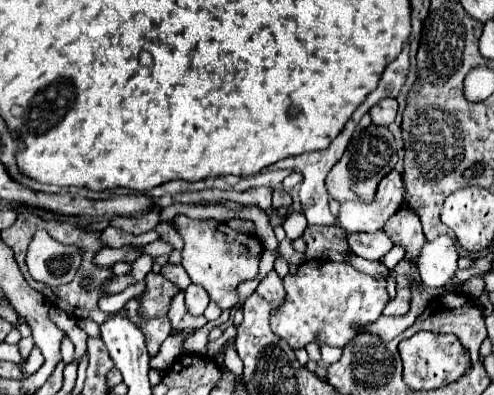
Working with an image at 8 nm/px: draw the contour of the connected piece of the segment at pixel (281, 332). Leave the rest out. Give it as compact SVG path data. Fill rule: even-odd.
M328 259L304 261L294 275L284 277L284 291L286 291L286 297L282 305L274 307L270 313L270 327L272 327L272 333L286 339L292 349L302 349L312 341L320 345L330 345L330 347L346 347L360 333L364 325L374 323L382 315L382 309L390 299L384 277L372 277L356 271L348 263L334 263Z

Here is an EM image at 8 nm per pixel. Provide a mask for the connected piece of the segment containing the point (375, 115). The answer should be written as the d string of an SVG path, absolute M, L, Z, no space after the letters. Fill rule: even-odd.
M384 99L378 105L374 105L370 109L370 117L374 125L384 125L388 127L390 123L394 123L396 119L396 111L398 111L398 101L396 99Z

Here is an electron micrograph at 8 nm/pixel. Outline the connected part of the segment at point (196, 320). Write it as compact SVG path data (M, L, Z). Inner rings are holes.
M182 291L172 297L170 311L168 311L168 319L172 321L172 327L174 329L186 329L186 327L200 329L200 327L206 325L206 317L204 315L200 315L200 317L188 315L188 311L184 307L184 295L182 295Z

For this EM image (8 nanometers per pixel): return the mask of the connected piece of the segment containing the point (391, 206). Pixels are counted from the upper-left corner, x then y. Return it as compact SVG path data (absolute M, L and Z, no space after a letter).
M390 171L376 191L372 205L340 205L338 223L348 233L378 233L384 229L386 221L394 217L404 205L404 183L398 171Z

